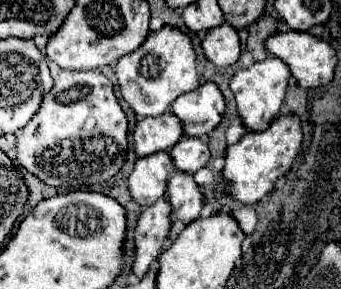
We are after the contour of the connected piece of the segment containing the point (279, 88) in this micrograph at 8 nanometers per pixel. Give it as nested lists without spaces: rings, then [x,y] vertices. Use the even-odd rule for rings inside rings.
[[[268,57],[264,61],[258,61],[254,65],[250,65],[248,69],[240,69],[232,81],[230,81],[230,89],[236,97],[236,107],[238,107],[238,115],[244,123],[244,127],[248,131],[264,131],[268,129],[268,125],[272,123],[272,119],[278,115],[284,95],[286,95],[286,87],[288,87],[288,79],[290,79],[290,71],[288,67],[276,59],[276,57]]]

